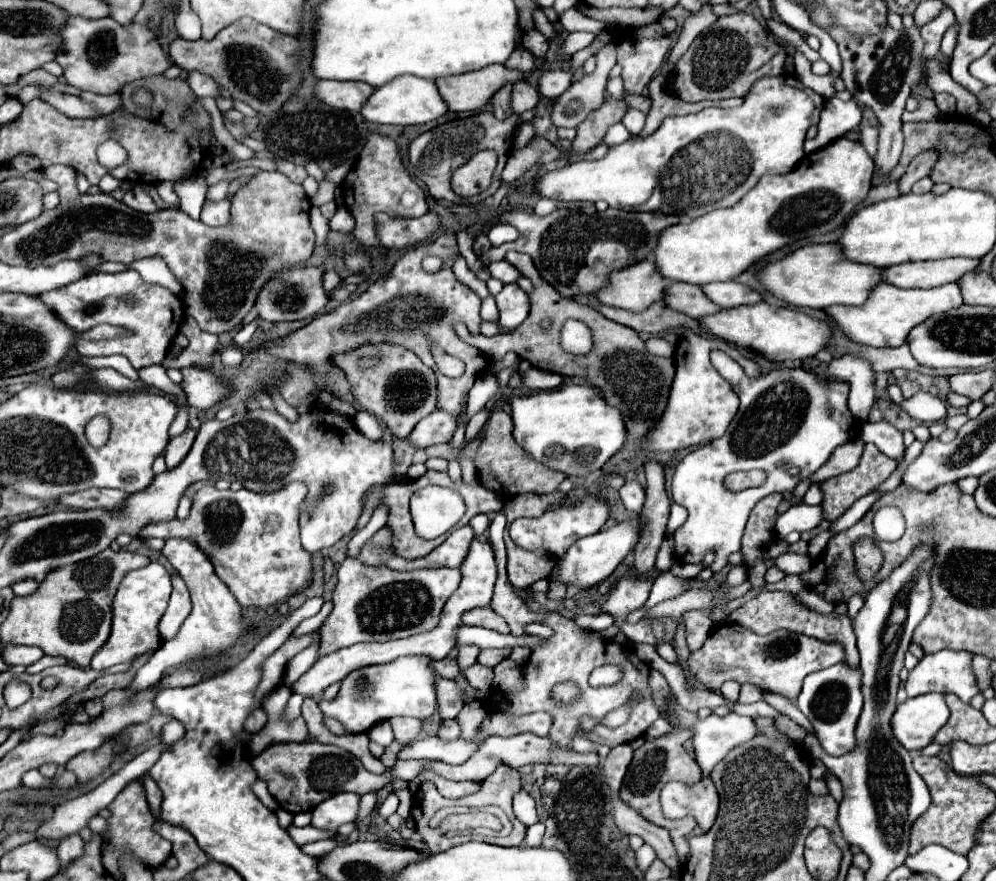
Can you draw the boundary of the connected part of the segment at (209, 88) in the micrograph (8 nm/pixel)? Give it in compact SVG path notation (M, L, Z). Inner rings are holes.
M189 72L187 84L193 90L193 94L199 96L199 98L201 96L211 96L211 98L219 96L219 88L217 88L215 80L209 78L209 76L205 76L205 74L201 74L201 72Z

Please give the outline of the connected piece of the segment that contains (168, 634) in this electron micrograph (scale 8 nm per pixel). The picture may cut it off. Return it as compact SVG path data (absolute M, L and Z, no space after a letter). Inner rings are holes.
M173 576L173 594L169 600L169 606L163 614L163 618L159 620L159 634L163 640L175 638L177 630L181 628L181 624L185 622L185 618L191 614L191 598L189 598L189 590L185 586L185 582L181 580L181 576Z

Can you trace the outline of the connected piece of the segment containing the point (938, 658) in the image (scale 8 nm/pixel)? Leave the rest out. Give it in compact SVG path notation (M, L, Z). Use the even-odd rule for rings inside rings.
M941 650L935 654L925 654L905 682L905 690L909 698L921 696L927 692L951 692L959 696L963 702L969 702L979 692L977 678L971 670L971 660L973 660L973 654L965 650Z

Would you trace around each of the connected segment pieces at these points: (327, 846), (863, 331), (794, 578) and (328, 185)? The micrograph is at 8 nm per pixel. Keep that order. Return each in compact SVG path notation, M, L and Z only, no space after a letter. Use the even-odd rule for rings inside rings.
M321 840L321 842L315 842L315 844L305 844L305 846L301 846L301 852L303 854L307 854L307 856L323 856L323 854L327 854L327 850L331 852L337 844L341 844L339 840Z
M891 284L875 286L875 290L869 292L869 298L861 306L829 306L823 312L827 312L829 318L833 318L835 326L853 342L865 344L865 346L901 346L907 340L907 334L913 326L927 320L933 314L941 314L947 310L953 310L963 304L961 290L957 284L945 284L929 290L901 290Z
M786 575L786 577L780 580L779 582L773 584L766 584L763 590L780 590L797 594L797 592L807 587L807 583L804 580L802 580L799 575Z
M329 180L321 182L321 184L319 184L319 192L317 192L313 204L315 204L315 206L321 206L321 204L325 204L325 202L331 202L331 200L333 200L333 194L335 194L335 191L339 187L340 185L335 182L329 182Z

